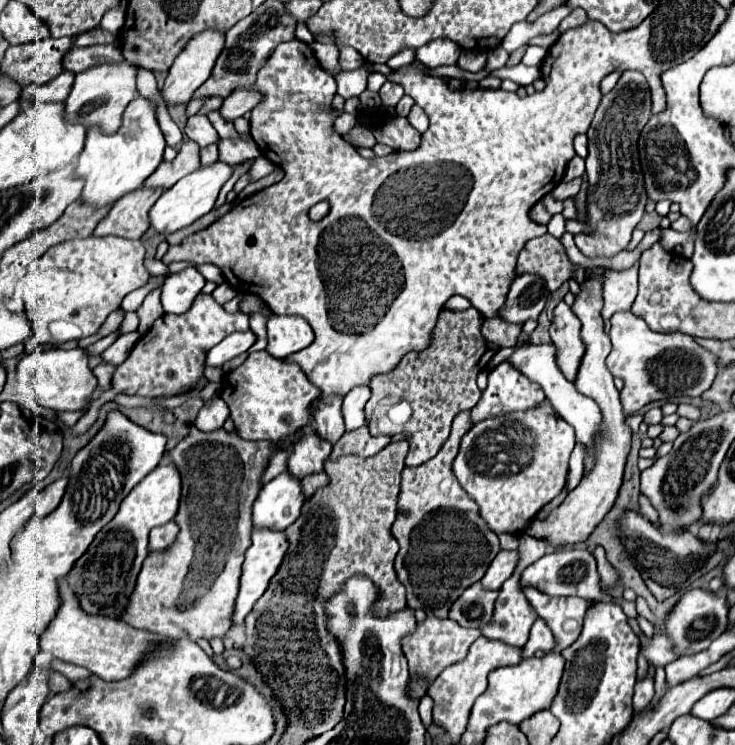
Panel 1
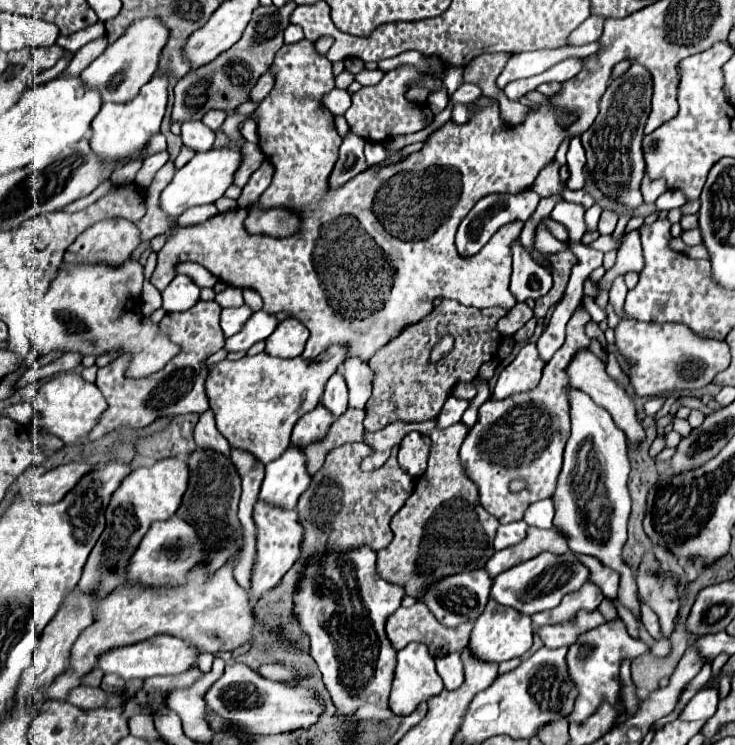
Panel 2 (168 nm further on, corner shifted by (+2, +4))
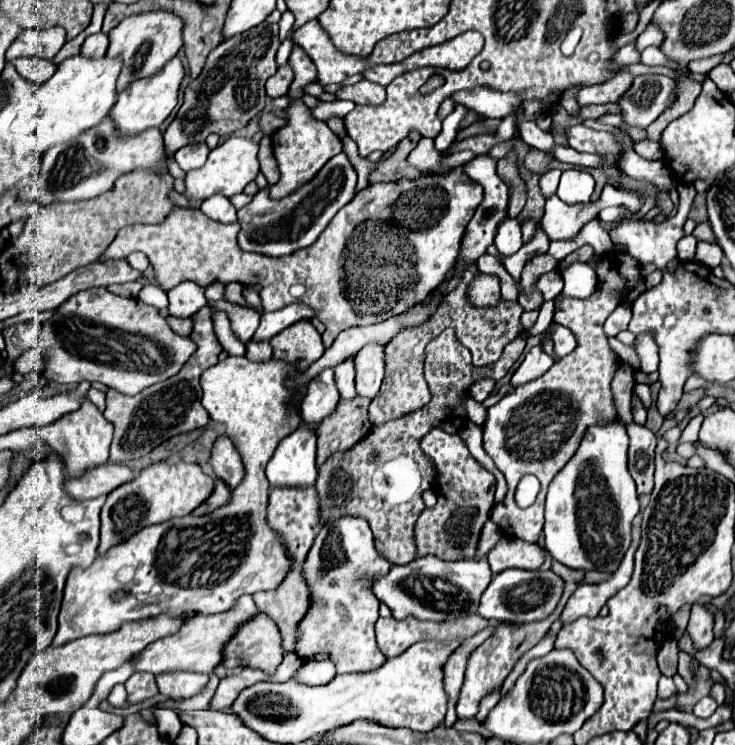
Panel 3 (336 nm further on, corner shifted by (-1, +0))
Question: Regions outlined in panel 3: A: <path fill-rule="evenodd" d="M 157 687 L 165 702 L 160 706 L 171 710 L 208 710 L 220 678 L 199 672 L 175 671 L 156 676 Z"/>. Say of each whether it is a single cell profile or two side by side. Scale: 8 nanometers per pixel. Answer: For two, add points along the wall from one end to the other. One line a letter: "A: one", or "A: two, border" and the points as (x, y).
A: two, border (210, 675), (204, 688), (191, 697), (181, 700), (166, 699)

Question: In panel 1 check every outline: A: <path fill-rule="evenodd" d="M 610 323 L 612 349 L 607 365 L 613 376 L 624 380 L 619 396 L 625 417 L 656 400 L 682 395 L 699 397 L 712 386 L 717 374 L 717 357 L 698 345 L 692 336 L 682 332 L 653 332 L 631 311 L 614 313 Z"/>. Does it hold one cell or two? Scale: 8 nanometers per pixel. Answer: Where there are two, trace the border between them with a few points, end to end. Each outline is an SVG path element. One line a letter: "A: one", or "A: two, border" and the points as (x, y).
A: one

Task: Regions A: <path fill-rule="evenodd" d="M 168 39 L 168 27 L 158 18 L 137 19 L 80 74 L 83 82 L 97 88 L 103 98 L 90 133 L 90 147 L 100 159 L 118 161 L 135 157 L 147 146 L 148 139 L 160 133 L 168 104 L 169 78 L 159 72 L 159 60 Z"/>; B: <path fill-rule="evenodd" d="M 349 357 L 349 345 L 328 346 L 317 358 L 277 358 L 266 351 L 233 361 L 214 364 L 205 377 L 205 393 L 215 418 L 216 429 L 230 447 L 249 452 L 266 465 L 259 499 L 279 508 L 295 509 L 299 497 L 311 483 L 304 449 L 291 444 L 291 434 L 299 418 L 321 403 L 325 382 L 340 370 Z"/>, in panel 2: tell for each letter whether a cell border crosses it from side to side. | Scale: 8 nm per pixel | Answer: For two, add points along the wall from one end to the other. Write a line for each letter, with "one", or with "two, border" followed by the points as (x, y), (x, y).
A: two, border (158, 72), (128, 101), (103, 102)
B: two, border (290, 443), (282, 453), (265, 464)

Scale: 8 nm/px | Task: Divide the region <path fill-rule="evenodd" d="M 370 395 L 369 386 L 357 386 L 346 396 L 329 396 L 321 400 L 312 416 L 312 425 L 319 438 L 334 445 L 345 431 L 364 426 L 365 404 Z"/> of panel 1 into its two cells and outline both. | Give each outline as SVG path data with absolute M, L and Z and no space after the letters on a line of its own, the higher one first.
M357 386L343 396L341 412L345 431L357 430L365 425L365 404L370 399L369 386Z
M329 396L320 401L312 416L315 432L323 441L336 444L345 434L345 425L341 412L343 397Z

